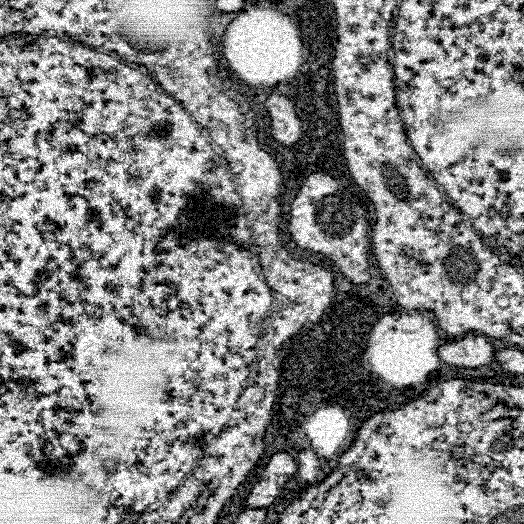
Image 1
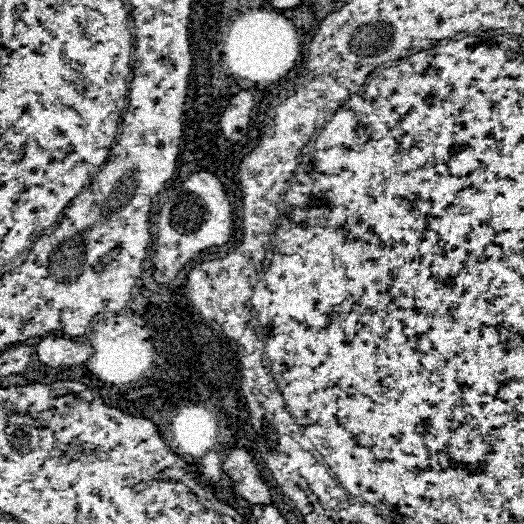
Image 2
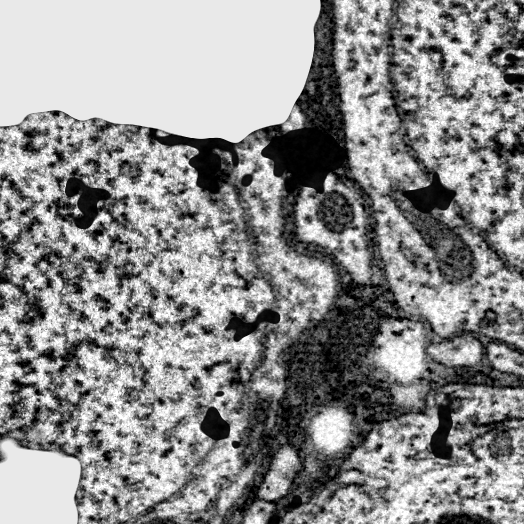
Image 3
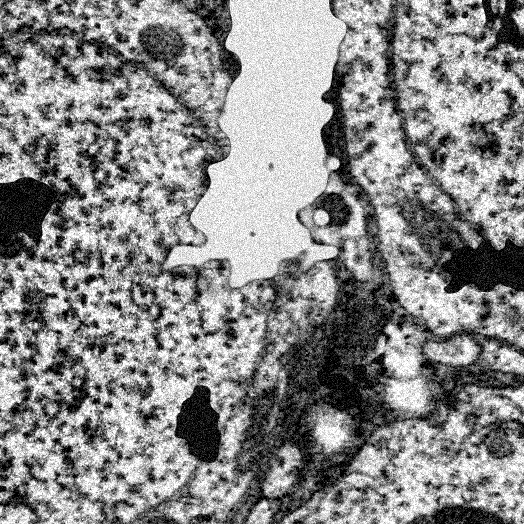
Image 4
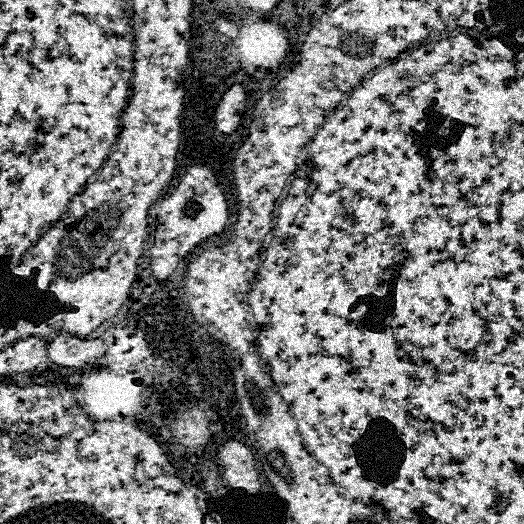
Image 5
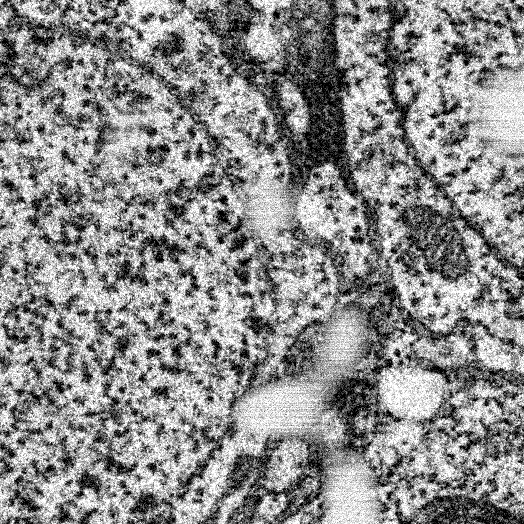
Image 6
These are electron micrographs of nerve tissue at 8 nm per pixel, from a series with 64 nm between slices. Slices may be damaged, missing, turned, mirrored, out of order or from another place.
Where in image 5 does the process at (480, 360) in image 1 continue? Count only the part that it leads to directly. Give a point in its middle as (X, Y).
(65, 351)

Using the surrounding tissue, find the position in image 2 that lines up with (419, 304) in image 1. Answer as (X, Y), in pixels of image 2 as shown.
(104, 304)

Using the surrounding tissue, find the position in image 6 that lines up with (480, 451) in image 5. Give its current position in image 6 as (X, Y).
(43, 451)

